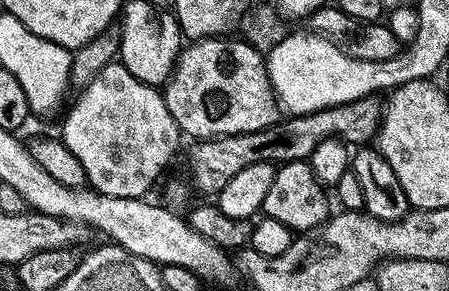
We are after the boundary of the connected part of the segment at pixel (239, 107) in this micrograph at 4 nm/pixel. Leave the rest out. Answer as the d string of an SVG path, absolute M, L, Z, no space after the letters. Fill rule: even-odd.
M208 37L204 41L194 41L185 44L181 48L180 55L176 59L176 66L172 69L171 75L168 77L166 84L163 86L162 92L164 95L164 102L170 111L170 115L174 115L174 123L178 123L181 134L192 136L192 139L215 139L218 137L237 137L243 133L250 131L262 131L276 124L281 120L282 110L278 104L276 93L272 89L272 84L268 78L268 63L265 54L252 45L247 39L240 39L240 41L228 41L232 39L225 39L224 37Z

